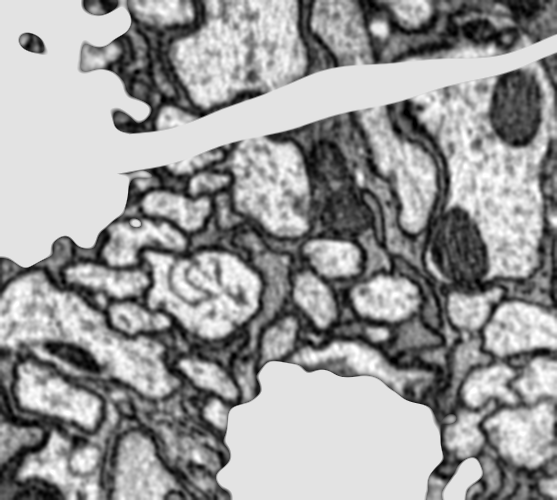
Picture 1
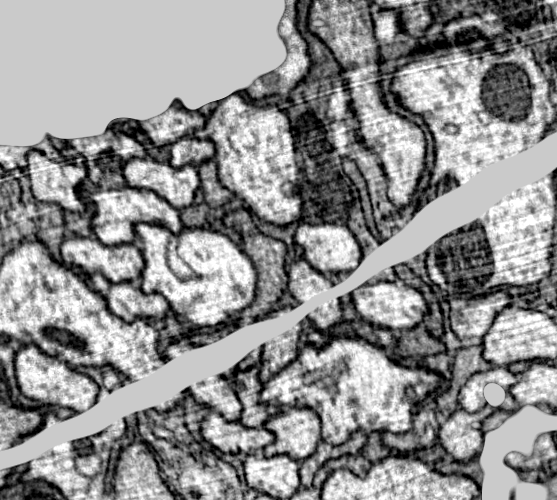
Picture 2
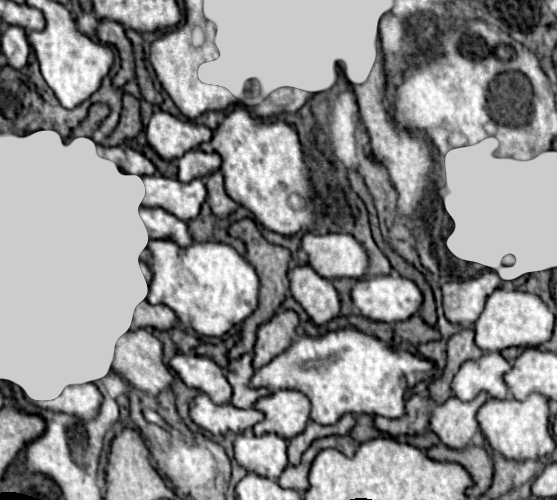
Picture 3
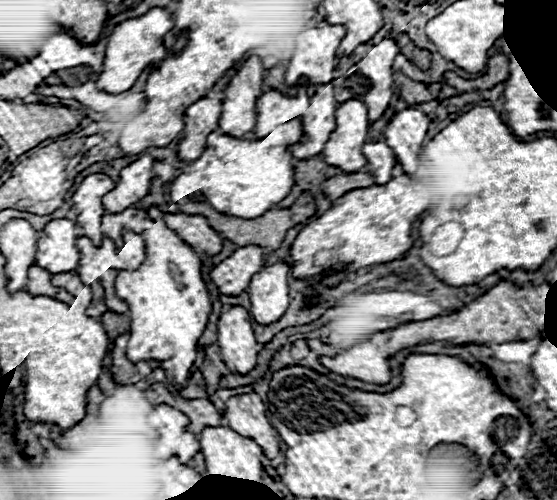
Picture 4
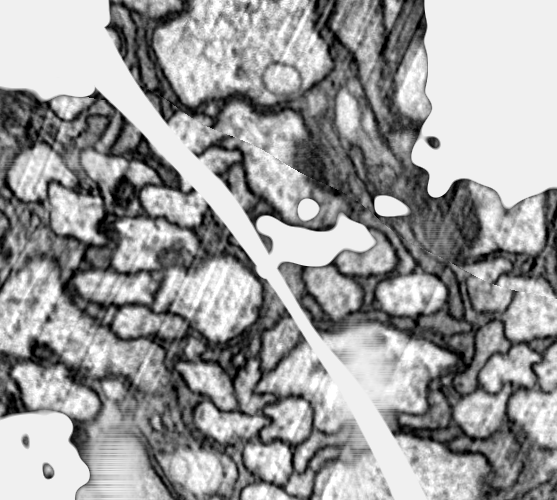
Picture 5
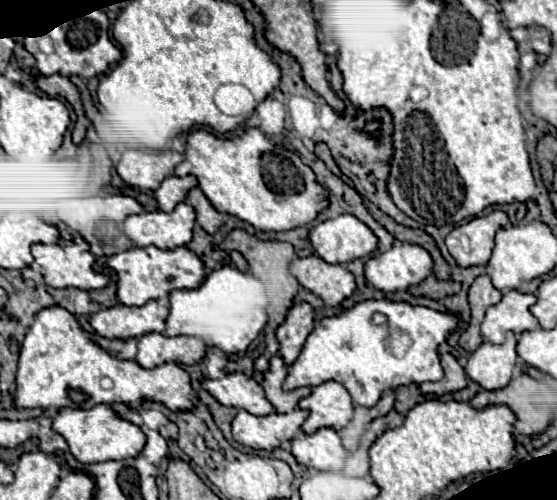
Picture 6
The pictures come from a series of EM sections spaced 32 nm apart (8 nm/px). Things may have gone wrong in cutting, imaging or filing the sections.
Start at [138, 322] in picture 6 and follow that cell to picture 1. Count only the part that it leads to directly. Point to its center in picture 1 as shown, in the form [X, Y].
[129, 284]

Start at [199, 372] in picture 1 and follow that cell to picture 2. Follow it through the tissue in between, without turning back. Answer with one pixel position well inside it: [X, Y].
[209, 388]

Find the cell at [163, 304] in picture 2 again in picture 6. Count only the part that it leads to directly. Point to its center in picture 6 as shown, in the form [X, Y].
[154, 350]

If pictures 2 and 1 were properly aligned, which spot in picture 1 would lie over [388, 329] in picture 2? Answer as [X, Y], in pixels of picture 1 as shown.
[385, 325]

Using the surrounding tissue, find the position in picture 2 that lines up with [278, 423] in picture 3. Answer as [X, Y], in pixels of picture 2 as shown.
[289, 444]

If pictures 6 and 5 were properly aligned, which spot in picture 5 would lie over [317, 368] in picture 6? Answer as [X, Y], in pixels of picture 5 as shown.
[290, 380]

